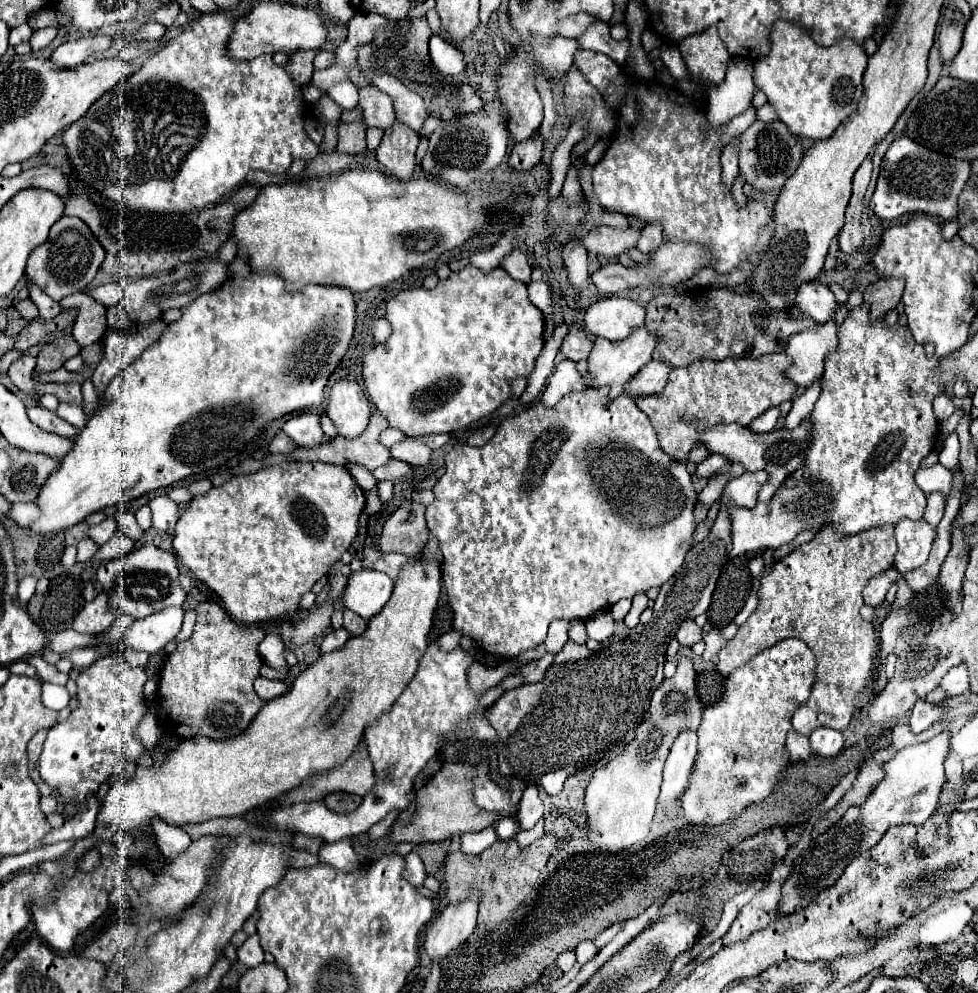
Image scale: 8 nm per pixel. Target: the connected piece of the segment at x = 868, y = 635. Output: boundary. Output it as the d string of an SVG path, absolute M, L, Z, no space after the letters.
M893 525L873 527L865 533L857 533L857 537L845 537L845 541L839 541L833 529L823 529L821 533L817 533L807 545L795 549L791 555L775 563L771 573L761 577L759 607L739 627L737 635L729 641L729 649L719 651L719 665L717 665L719 673L723 677L731 675L733 671L749 663L757 653L765 651L765 647L771 647L783 639L789 637L801 639L813 651L817 659L817 669L815 669L815 681L809 699L803 705L799 705L793 713L793 729L801 735L811 735L819 727L831 727L839 731L845 729L853 717L855 695L867 689L869 679L875 675L875 659L879 649L873 625L863 621L859 615L859 609L863 607L861 591L871 577L893 567L895 553L897 553L897 543L893 535Z

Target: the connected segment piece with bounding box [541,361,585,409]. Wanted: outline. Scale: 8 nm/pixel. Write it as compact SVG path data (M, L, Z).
M561 361L555 369L555 373L549 377L549 383L541 395L541 403L551 409L555 407L563 395L571 393L571 391L581 391L585 389L581 385L581 375L575 369L573 361Z

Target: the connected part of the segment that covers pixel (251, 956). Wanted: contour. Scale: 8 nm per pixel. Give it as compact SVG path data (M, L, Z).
M251 935L239 949L237 949L237 957L241 963L245 963L247 967L257 967L263 963L263 949L259 945L259 937Z

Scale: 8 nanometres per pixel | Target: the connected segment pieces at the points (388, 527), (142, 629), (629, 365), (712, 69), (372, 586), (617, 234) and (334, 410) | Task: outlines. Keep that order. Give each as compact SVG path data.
M405 501L383 525L381 551L403 553L407 557L419 555L427 543L429 531L425 525L425 507Z
M169 607L161 613L153 613L153 617L145 617L145 621L135 621L125 633L127 647L133 651L145 651L147 655L161 653L179 633L183 615L183 607Z
M645 327L637 329L637 333L631 333L623 341L607 341L607 339L597 337L593 341L593 349L591 349L591 355L587 359L587 375L583 375L583 385L593 387L593 389L607 385L611 389L613 397L623 395L625 383L631 377L635 377L639 373L639 369L651 361L653 347L655 347L655 337Z
M707 29L705 33L687 37L679 51L685 59L689 75L695 81L709 85L723 83L729 65L729 53L723 41L717 37L717 29Z
M363 569L361 573L351 573L343 593L343 605L345 609L369 621L385 607L391 591L393 579L389 579L385 573Z
M595 227L585 237L581 237L581 243L589 249L589 253L603 255L603 257L617 257L633 247L637 247L641 229L629 227L629 229L615 229L615 227Z
M337 381L331 387L329 403L327 403L327 417L335 423L341 437L357 437L363 433L363 429L369 425L371 417L371 405L363 389L355 381Z

